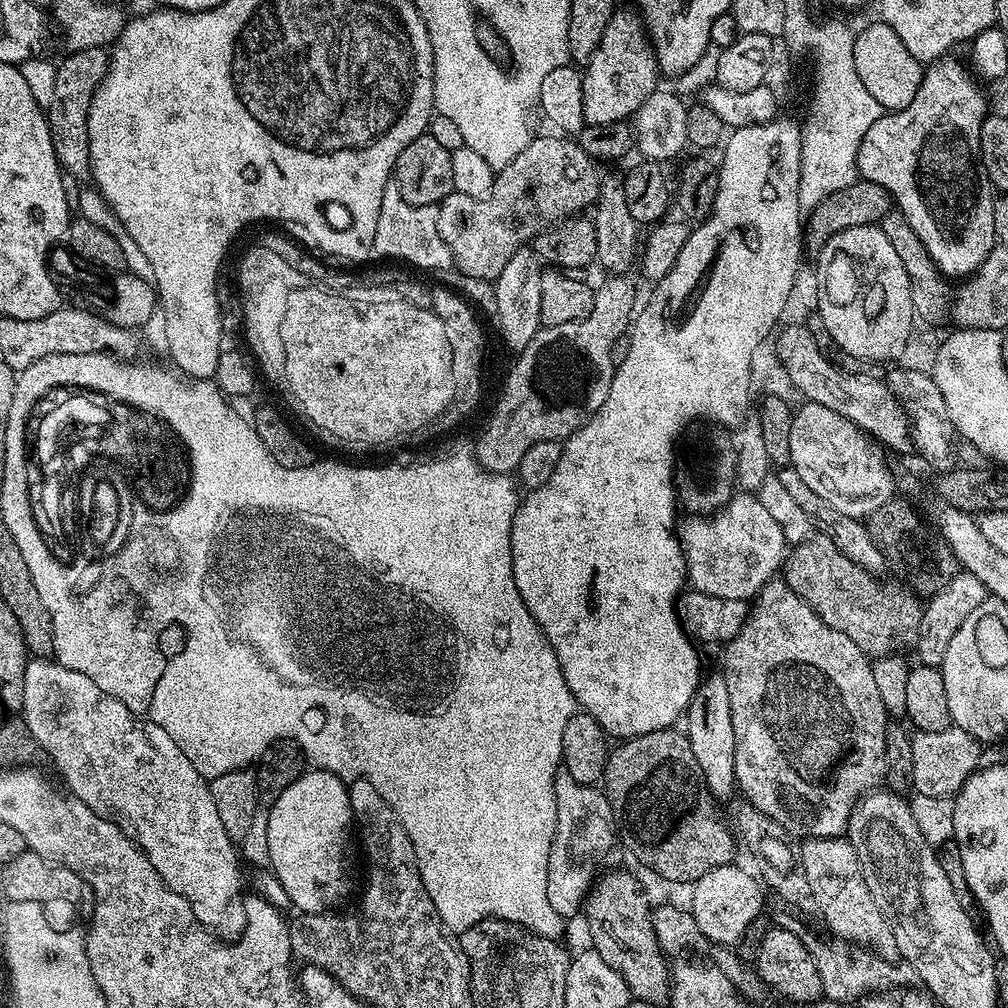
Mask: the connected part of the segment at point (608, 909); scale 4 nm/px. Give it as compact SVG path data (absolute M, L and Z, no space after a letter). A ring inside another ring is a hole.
M608 872L604 877L597 879L584 897L582 917L588 923L588 936L592 939L591 947L602 954L602 959L614 970L622 974L629 993L635 999L652 1002L657 1006L663 1005L670 996L670 964L664 961L665 949L661 948L655 938L655 930L652 925L652 913L650 903L644 897L644 888L628 872Z

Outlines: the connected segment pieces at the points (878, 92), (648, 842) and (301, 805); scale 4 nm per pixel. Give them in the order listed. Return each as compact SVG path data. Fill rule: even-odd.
M878 20L876 24L870 25L866 30L857 33L854 54L855 70L862 84L873 95L881 109L885 111L896 111L905 109L914 100L918 86L924 79L924 66L919 60L906 50L898 34L894 33L892 27Z
M671 727L631 737L624 752L628 772L619 772L615 759L607 760L602 791L608 797L612 822L625 850L662 879L691 886L702 874L733 863L738 840L729 821L727 824L720 817L718 801L704 786L704 775L698 770L687 735L676 731Z
M308 770L298 777L286 790L282 790L280 797L267 809L268 825L264 828L264 844L268 847L268 860L270 870L282 882L282 887L286 894L290 894L292 908L300 914L328 914L336 908L352 892L352 844L354 848L354 821L352 818L352 807L350 806L350 794L348 793L348 784L340 781L341 777L335 772L326 772L323 770Z

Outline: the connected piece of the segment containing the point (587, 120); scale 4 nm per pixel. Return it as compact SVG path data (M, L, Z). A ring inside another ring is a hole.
M639 11L613 12L606 30L602 30L602 42L594 50L588 63L583 65L582 114L585 125L618 124L631 118L638 106L658 91L656 84L662 79L660 63L652 50Z

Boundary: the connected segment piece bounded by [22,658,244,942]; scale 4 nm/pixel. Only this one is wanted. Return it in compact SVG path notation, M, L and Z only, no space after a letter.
M32 658L24 665L22 724L27 735L36 739L41 753L45 757L49 756L53 766L60 771L60 776L64 779L65 784L63 787L86 806L90 806L90 810L94 810L94 814L117 824L122 830L122 834L130 837L146 854L150 866L154 866L158 870L158 874L164 879L166 886L170 886L170 890L174 890L174 894L178 894L182 898L186 898L186 902L190 902L198 922L202 922L204 928L216 933L225 942L239 940L240 935L244 933L244 900L242 895L240 896L240 864L236 861L237 845L226 834L222 821L218 819L218 809L215 808L214 798L208 789L209 781L205 780L202 774L198 774L198 770L192 765L190 758L186 758L186 754L182 754L178 742L174 742L174 738L170 738L170 734L166 734L166 730L162 730L162 726L155 724L151 718L145 718L143 715L132 712L127 705L118 702L118 698L98 690L98 686L94 686L94 682L90 682L90 678L86 678L86 674L78 674L78 670L70 670L66 666L57 664L52 658Z

